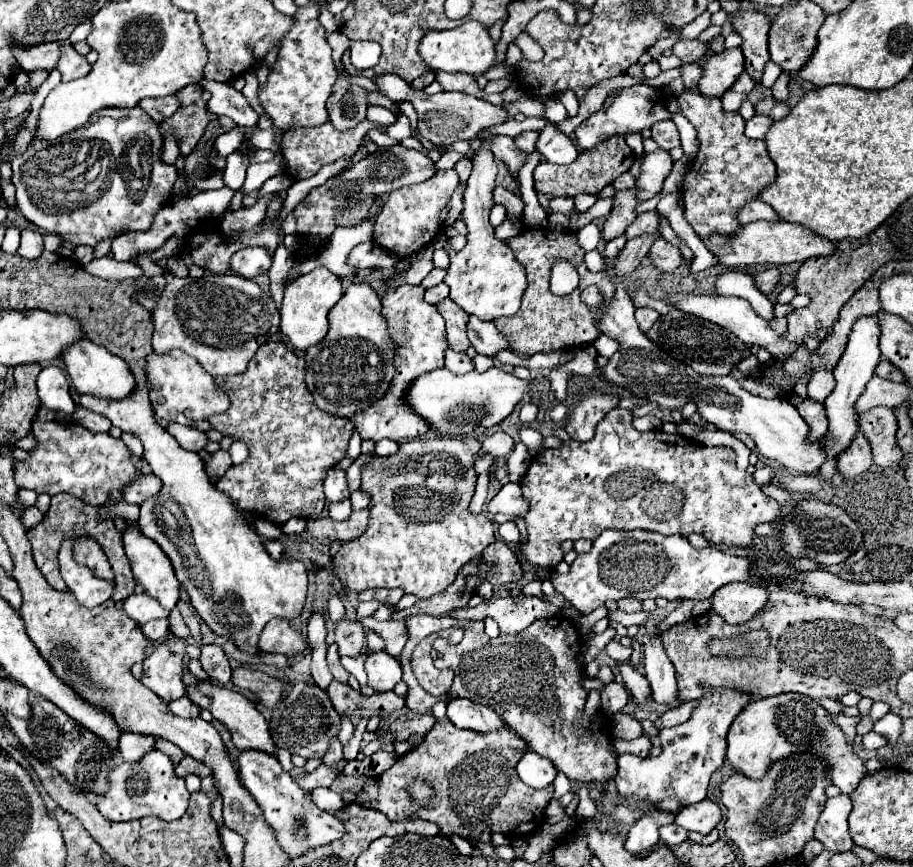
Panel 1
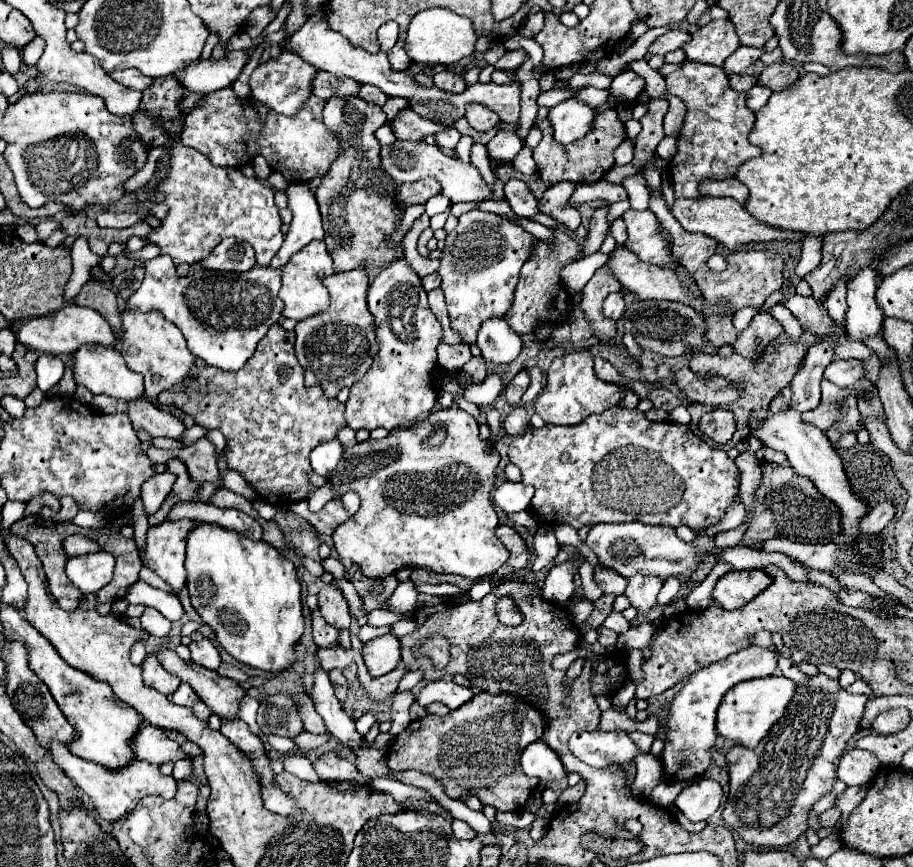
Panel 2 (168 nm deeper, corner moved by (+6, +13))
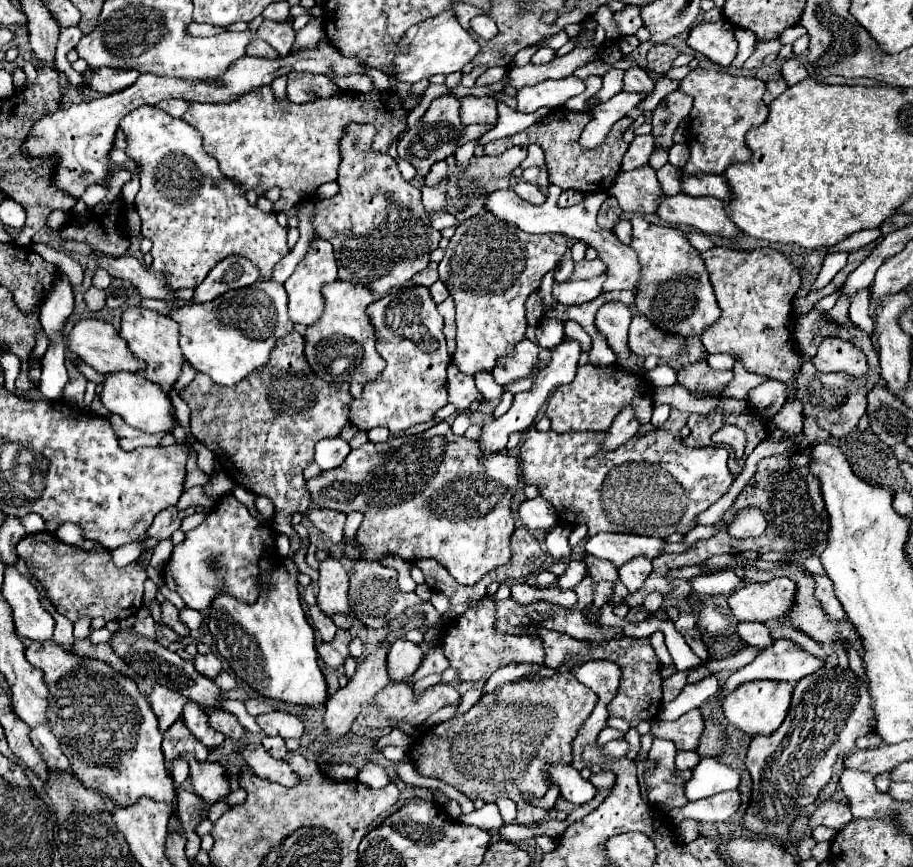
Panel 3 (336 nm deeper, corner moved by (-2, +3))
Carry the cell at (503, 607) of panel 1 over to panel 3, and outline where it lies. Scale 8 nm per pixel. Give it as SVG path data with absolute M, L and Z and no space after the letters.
M356 560L356 566L350 574L350 588L348 588L348 598L350 598L350 608L354 616L366 624L368 628L384 628L390 620L394 620L404 608L420 604L422 600L414 592L400 592L398 590L398 574L392 568L382 566L380 562L370 562L370 560Z

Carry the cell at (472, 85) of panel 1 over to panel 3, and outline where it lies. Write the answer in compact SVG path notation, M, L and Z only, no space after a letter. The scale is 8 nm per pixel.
M444 94L436 100L432 100L430 108L424 112L424 116L418 120L418 124L408 130L400 140L398 140L398 158L408 160L414 168L416 168L416 176L424 178L430 172L430 166L446 160L448 156L452 156L458 148L458 140L462 134L462 122L458 116L458 108L460 102L454 94Z

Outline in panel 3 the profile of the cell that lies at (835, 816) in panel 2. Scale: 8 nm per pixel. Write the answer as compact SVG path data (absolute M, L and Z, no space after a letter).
M828 798L828 800L816 800L816 808L808 820L810 830L816 826L828 826L832 830L842 830L852 820L850 806L842 800Z

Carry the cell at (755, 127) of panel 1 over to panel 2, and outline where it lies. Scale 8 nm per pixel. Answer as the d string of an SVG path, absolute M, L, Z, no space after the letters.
M754 86L746 92L746 106L752 110L752 112L758 112L770 98L770 90L764 88L764 86Z

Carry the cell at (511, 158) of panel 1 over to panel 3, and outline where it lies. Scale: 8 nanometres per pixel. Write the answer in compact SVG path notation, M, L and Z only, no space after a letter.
M464 96L460 98L462 124L494 124L496 122L496 100L492 96Z

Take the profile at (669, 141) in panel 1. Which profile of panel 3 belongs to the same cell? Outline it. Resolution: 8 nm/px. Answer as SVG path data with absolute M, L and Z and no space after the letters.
M676 90L660 100L652 116L652 136L656 138L656 146L670 148L674 144L672 134L692 110L692 102L694 100L688 94L682 94L682 90Z

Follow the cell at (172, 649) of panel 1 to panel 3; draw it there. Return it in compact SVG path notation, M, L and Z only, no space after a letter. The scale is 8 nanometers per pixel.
M156 686L154 692L148 696L148 702L160 720L160 732L166 732L180 718L182 708L188 700L182 694L168 690L166 686Z

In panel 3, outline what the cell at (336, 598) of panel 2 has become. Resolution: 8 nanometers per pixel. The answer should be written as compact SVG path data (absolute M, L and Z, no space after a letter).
M328 556L318 566L318 606L326 614L348 614L350 602L348 602L348 574L344 566L334 558Z

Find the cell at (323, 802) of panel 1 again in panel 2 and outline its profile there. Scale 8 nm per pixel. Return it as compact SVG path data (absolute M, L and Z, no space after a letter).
M298 754L298 756L288 756L288 758L284 760L284 768L286 768L286 772L290 772L290 774L302 778L302 780L320 782L318 774L312 770L310 760L308 760L306 756L302 756L302 754Z

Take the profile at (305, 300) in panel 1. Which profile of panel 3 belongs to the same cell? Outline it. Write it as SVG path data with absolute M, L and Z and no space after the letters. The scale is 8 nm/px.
M314 240L310 250L306 252L306 258L302 258L302 262L298 262L294 274L284 282L284 288L288 292L290 304L288 304L288 312L292 322L302 322L306 326L314 324L324 310L324 298L322 298L322 286L328 282L334 282L338 278L336 274L336 260L334 260L334 250L330 246L330 242L326 240Z

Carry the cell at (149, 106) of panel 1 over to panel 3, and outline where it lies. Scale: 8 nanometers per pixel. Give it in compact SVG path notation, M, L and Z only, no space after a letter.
M108 66L92 68L94 78L90 78L90 88L100 94L112 94L128 88L140 74L138 70L110 70Z

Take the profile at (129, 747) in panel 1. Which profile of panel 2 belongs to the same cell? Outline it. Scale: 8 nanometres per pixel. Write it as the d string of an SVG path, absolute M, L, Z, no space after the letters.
M146 722L140 724L134 740L130 740L130 746L134 748L134 756L150 764L164 764L170 760L176 762L180 758L186 758L180 746L172 742L162 728L150 726Z

